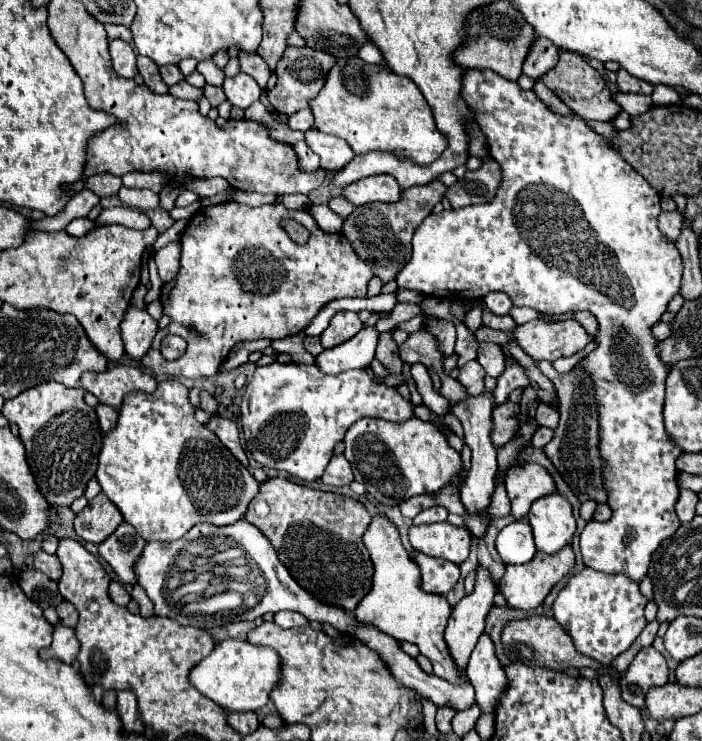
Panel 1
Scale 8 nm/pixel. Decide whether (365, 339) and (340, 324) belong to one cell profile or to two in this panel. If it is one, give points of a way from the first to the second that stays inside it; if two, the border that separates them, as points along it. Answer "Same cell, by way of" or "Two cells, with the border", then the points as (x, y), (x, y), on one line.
Two cells, with the border (324, 348), (330, 349), (331, 347), (336, 347), (341, 343), (345, 343), (345, 341), (351, 340), (359, 331), (361, 331), (362, 328), (364, 328)

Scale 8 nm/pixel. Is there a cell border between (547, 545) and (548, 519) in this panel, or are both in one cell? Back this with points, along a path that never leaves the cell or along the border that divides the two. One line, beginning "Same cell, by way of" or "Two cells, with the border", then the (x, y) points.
Same cell, by way of (544, 532)

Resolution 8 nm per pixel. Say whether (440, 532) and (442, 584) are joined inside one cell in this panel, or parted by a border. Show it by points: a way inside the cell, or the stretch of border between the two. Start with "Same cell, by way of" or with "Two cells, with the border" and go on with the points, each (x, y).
Two cells, with the border (413, 552), (428, 555), (429, 557), (446, 559), (451, 563), (456, 563), (457, 565), (459, 565)

